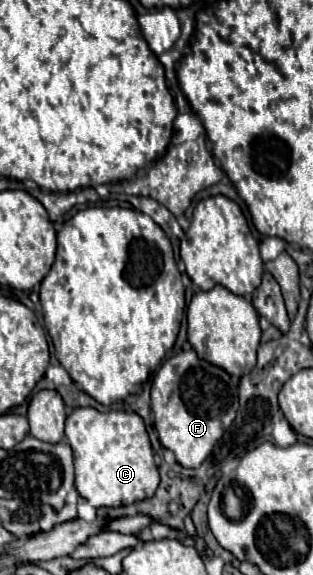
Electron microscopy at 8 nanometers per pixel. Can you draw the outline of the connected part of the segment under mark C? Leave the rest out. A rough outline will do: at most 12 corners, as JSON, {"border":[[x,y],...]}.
{"border":[[75,408],[75,488],[95,508],[151,498],[141,416]]}

